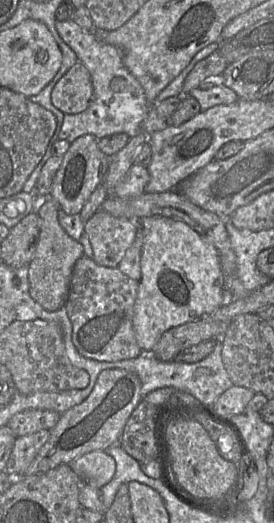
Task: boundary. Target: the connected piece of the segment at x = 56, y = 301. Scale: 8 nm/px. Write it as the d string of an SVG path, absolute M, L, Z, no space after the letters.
M43 198L37 204L40 234L34 256L29 263L29 293L47 311L55 311L65 306L73 267L84 255L82 244L70 237L61 226L58 219L59 209L59 204L53 198Z

